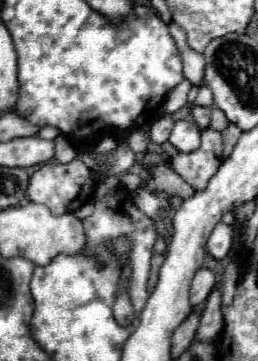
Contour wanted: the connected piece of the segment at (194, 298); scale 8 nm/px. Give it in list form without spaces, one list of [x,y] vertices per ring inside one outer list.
[[[200,268],[194,276],[194,282],[192,282],[192,288],[190,288],[190,304],[192,306],[198,306],[202,302],[206,302],[208,294],[212,292],[216,284],[216,278],[214,278],[214,272],[208,270],[208,268]]]

